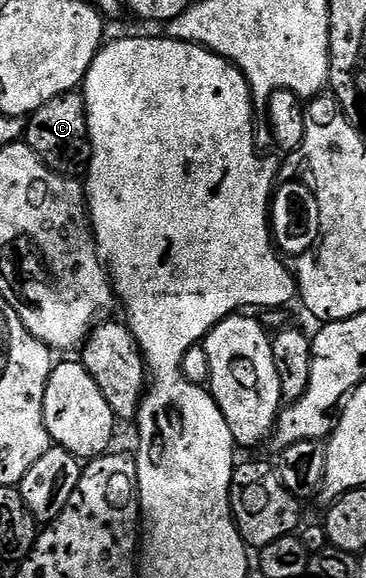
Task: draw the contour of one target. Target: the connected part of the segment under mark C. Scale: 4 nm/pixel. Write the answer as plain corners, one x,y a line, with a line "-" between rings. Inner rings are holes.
74,89
42,104
42,108
27,119
23,141
55,174
75,179
87,175
92,159
92,137
88,135
88,113
83,93

